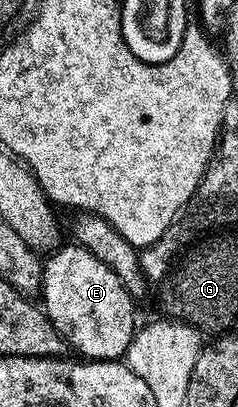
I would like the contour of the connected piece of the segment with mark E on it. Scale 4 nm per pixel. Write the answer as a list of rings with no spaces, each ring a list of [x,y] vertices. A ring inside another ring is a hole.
[[[73,242],[67,244],[67,248],[59,247],[47,255],[50,257],[45,257],[40,289],[41,307],[59,334],[66,339],[67,345],[78,351],[75,353],[79,357],[121,361],[136,331],[135,301],[118,275],[104,266],[100,258]]]

